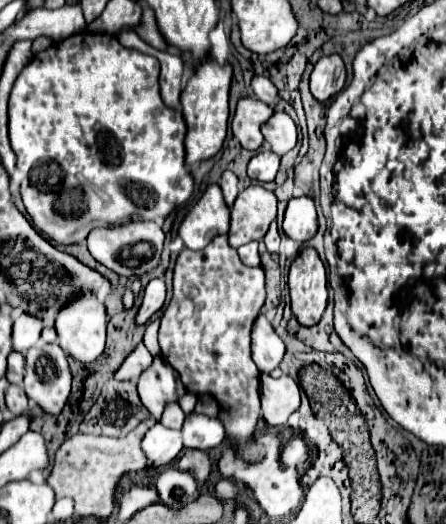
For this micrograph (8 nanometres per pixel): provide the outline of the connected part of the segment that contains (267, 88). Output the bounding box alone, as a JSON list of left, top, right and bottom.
[251,75,277,105]

